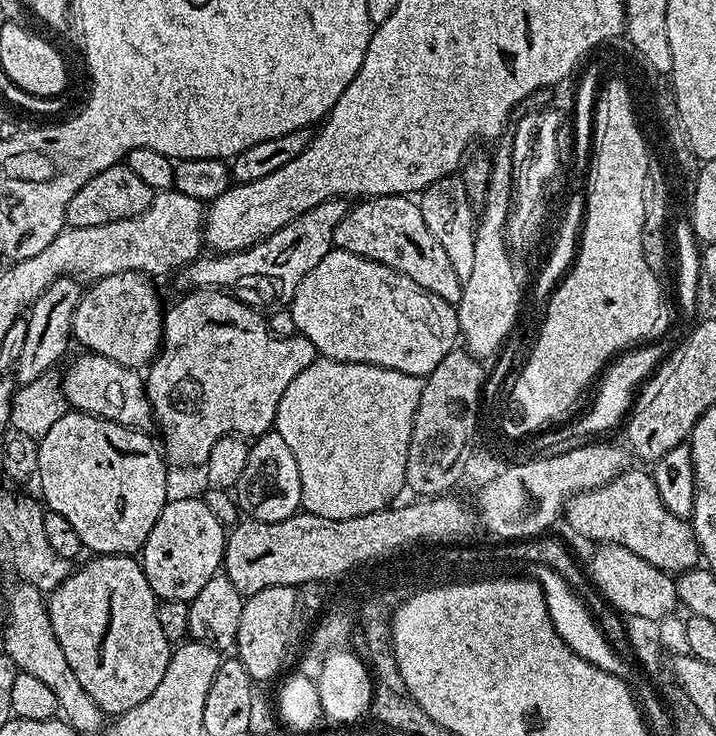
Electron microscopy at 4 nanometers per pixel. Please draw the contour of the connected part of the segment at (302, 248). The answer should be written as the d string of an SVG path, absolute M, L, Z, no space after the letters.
M344 198L327 200L314 206L314 210L306 210L306 214L294 218L246 250L201 255L183 269L182 275L188 283L187 287L218 288L232 293L241 302L257 310L265 310L279 300L291 301L292 293L302 278L306 278L306 274L310 274L310 270L314 270L314 266L318 266L318 262L322 262L322 258L326 258L326 254L332 251L332 235L349 207L349 201Z

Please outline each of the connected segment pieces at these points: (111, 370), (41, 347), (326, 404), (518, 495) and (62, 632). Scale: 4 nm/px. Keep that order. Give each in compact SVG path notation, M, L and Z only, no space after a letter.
M85 351L62 375L62 391L69 409L101 416L104 420L118 422L127 428L148 430L154 417L148 401L145 377L135 368L127 368L105 356Z
M63 275L63 276L58 277L56 280L53 280L50 286L46 286L46 290L44 291L44 293L42 293L42 295L40 295L40 297L36 301L34 301L30 311L27 313L27 316L26 316L26 321L28 323L28 329L26 330L26 340L23 343L22 354L21 354L21 357L18 358L15 364L15 367L14 367L14 377L17 382L17 385L23 386L25 384L29 384L30 382L34 382L37 378L45 375L45 373L47 373L50 369L52 369L50 367L52 367L58 360L63 358L64 351L66 351L68 348L68 340L70 344L70 337L72 336L72 319L74 318L74 310L78 306L78 302L80 301L81 295L82 295L81 281L71 276Z
M317 358L310 366L306 366L306 370L302 370L302 374L298 374L298 378L294 378L294 382L290 382L290 386L286 386L286 394L282 394L282 402L278 402L274 431L282 434L286 446L290 446L290 451L298 462L298 474L302 478L300 503L303 511L322 518L349 520L350 518L358 518L362 514L377 512L378 509L389 507L395 501L392 499L399 494L400 488L402 492L405 487L404 475L406 474L406 458L410 446L412 423L414 422L414 414L418 410L418 402L422 398L423 389L424 380L419 376L402 374L398 370L390 370L377 364L338 362L337 360L325 360L323 358Z
M584 442L581 448L572 448L564 452L546 454L544 458L532 458L523 464L512 463L505 473L491 475L490 482L486 483L478 494L478 506L476 512L486 529L500 538L508 538L507 541L528 539L547 533L549 528L560 516L563 515L567 502L582 491L603 488L616 476L620 476L630 464L629 451L623 443L600 444L604 442Z
M96 554L84 565L77 567L47 597L50 622L70 662L70 670L82 682L82 690L94 698L94 702L106 714L119 714L146 702L162 682L166 666L170 662L174 648L169 644L166 634L162 634L162 625L158 623L156 606L158 597L152 592L150 582L144 573L143 563L132 554Z

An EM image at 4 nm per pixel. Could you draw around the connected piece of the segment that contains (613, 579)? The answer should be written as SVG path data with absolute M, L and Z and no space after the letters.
M607 542L592 556L590 579L596 585L601 597L625 617L637 616L640 620L659 622L677 611L678 597L675 579L658 566L650 566L646 558L638 558L626 546Z

